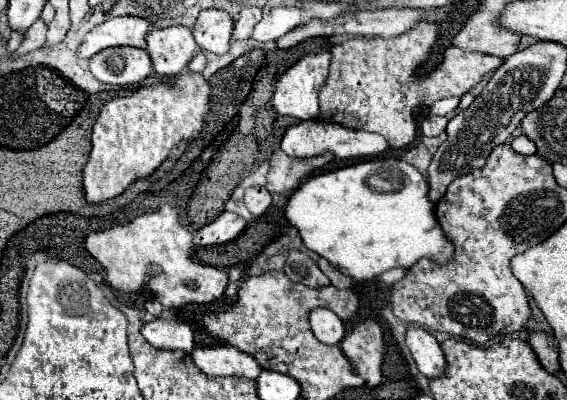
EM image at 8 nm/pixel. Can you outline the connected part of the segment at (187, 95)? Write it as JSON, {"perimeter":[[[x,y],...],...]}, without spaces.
{"perimeter":[[[187,72],[183,76],[177,76],[169,82],[159,82],[153,86],[143,86],[131,94],[113,98],[101,108],[101,114],[93,126],[91,136],[91,154],[83,166],[83,194],[89,204],[101,204],[107,200],[113,200],[121,196],[131,182],[137,182],[141,178],[151,176],[169,156],[169,152],[179,142],[191,142],[197,138],[197,134],[203,128],[205,116],[211,106],[211,88],[207,80],[197,72]]]}

